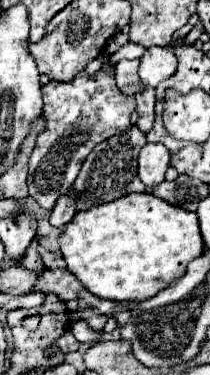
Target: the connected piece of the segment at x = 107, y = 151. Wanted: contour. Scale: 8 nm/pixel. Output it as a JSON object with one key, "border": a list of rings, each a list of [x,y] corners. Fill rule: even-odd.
{"border":[[[132,124],[122,134],[116,134],[100,142],[84,160],[82,170],[74,182],[74,188],[78,192],[78,202],[76,202],[78,210],[88,210],[90,206],[116,200],[130,192],[144,192],[146,186],[140,182],[136,172],[136,158],[144,144],[146,144],[146,134],[136,124]]]}

